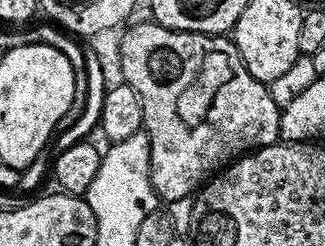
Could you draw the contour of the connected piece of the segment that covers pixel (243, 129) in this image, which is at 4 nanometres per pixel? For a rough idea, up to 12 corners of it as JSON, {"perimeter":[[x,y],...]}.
{"perimeter":[[148,21],[119,43],[151,184],[190,200],[280,142],[223,35]]}

